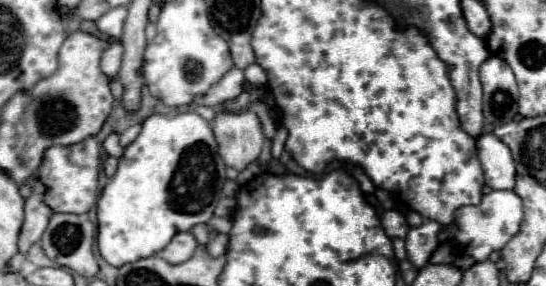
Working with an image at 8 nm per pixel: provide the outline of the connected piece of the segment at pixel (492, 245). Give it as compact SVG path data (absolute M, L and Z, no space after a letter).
M491 191L491 193L483 195L481 205L471 205L471 207L459 209L457 221L453 221L453 225L445 227L439 233L439 239L443 241L443 239L451 237L465 253L475 257L475 261L485 261L493 251L501 251L507 245L507 241L513 237L513 233L517 233L521 217L523 217L523 207L521 207L521 199L517 197L515 191Z

